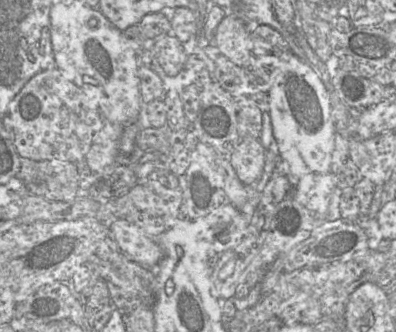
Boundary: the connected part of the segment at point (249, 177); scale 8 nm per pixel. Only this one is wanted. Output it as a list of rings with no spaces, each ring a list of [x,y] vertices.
[[[255,137],[244,138],[229,156],[238,179],[246,186],[253,186],[259,180],[265,159],[266,150]]]

